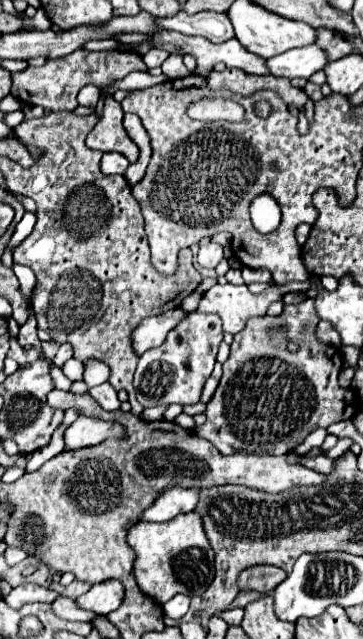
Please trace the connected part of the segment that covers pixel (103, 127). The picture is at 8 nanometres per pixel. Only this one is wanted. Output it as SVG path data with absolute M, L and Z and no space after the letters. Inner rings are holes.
M110 96L104 102L104 112L92 134L88 134L88 146L102 152L120 152L130 162L138 158L138 148L128 138L124 126L122 126L124 112L118 102L114 102Z

